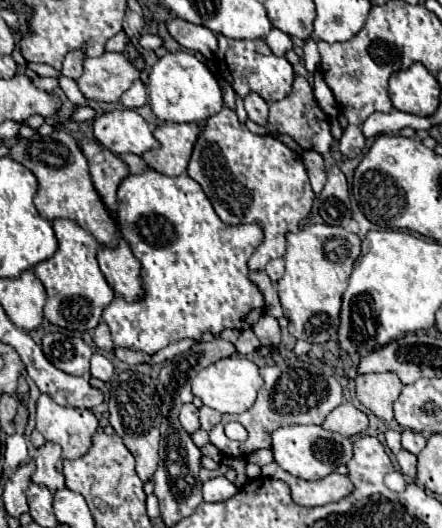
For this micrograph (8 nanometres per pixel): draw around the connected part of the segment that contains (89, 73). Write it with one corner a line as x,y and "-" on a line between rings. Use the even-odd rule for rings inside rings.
105,52
103,56
89,56
85,60
77,86
89,100
117,102
135,80
139,80
139,70
127,54

